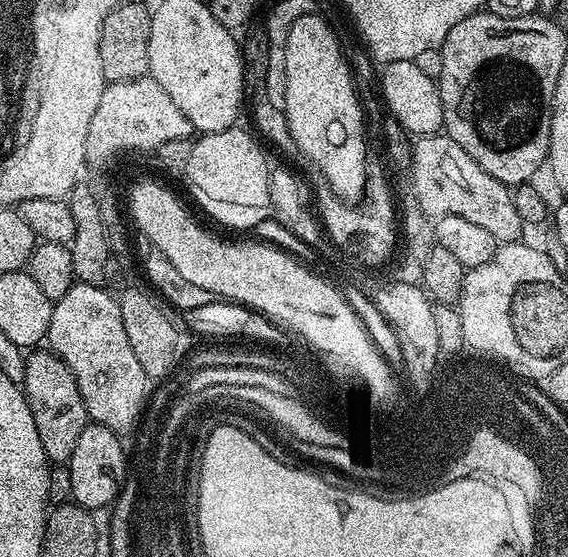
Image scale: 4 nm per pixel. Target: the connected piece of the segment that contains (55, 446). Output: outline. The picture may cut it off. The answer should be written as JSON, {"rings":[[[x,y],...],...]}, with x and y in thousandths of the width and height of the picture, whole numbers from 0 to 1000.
{"rings":[[[60,628],[44,641],[44,648],[35,695],[56,736],[56,750],[70,779],[70,801],[77,801],[77,815],[90,835],[116,833],[127,822],[127,808],[134,808],[134,794],[155,759],[134,679],[97,632]]]}

